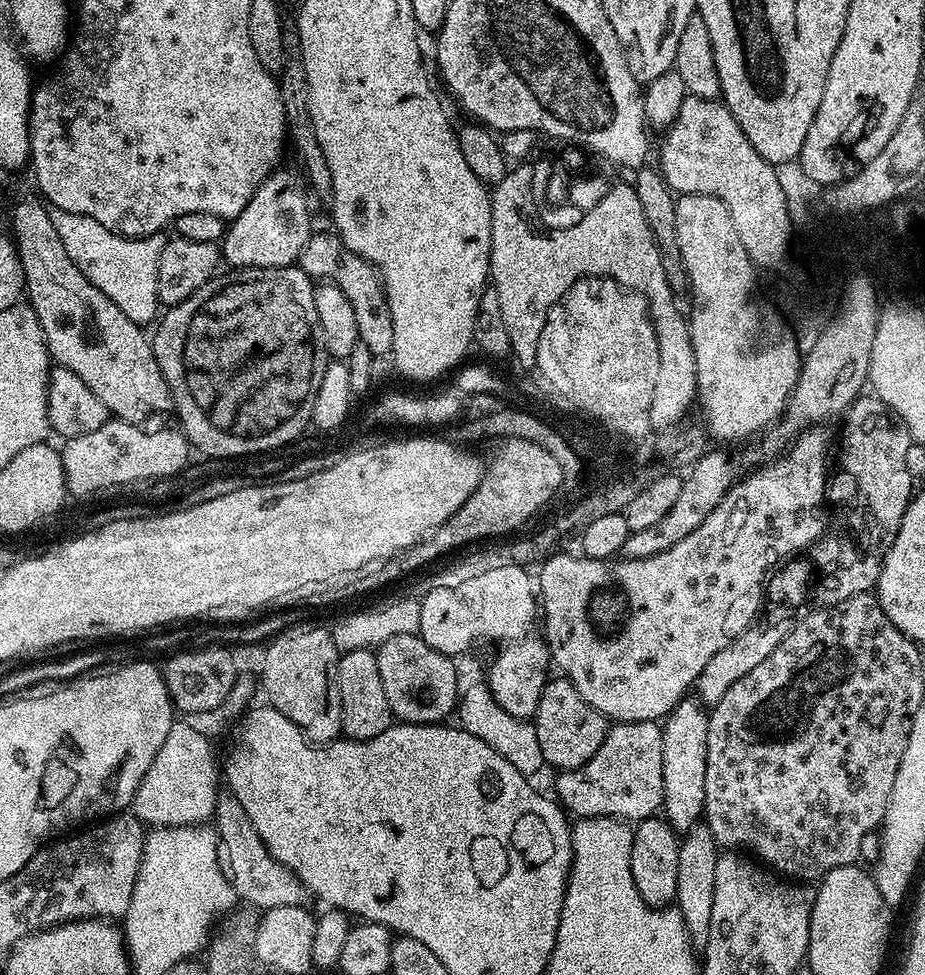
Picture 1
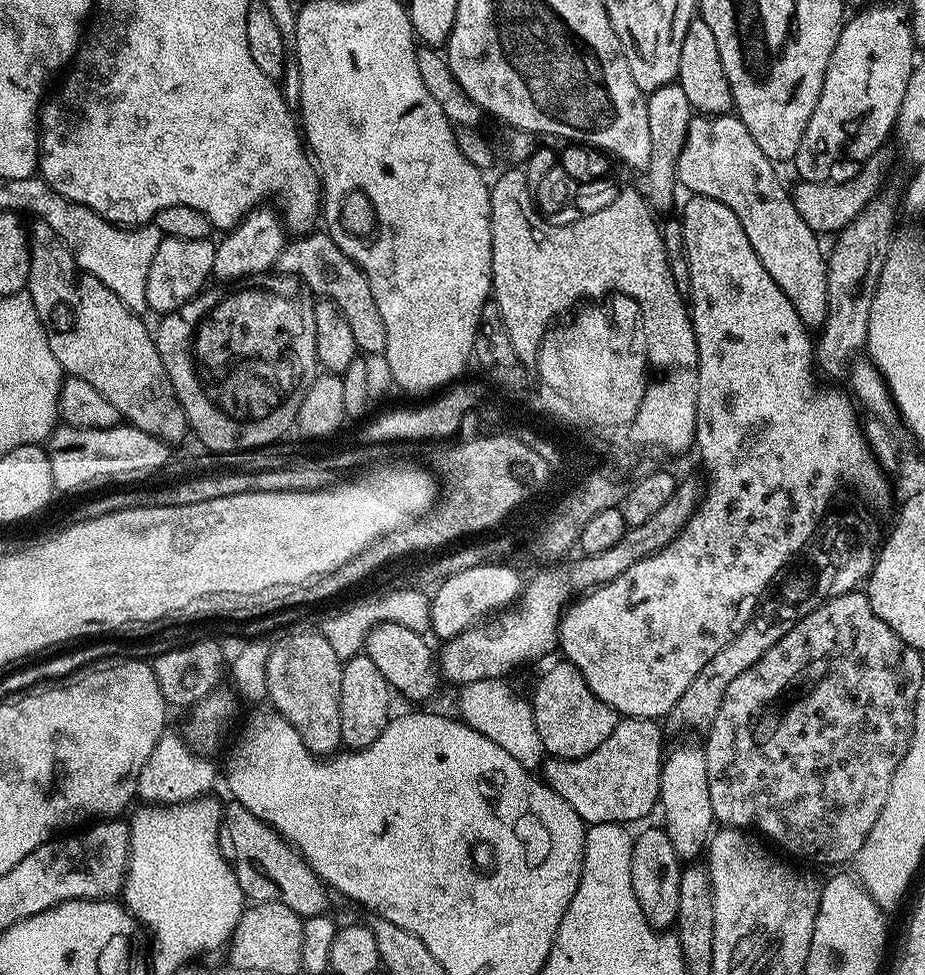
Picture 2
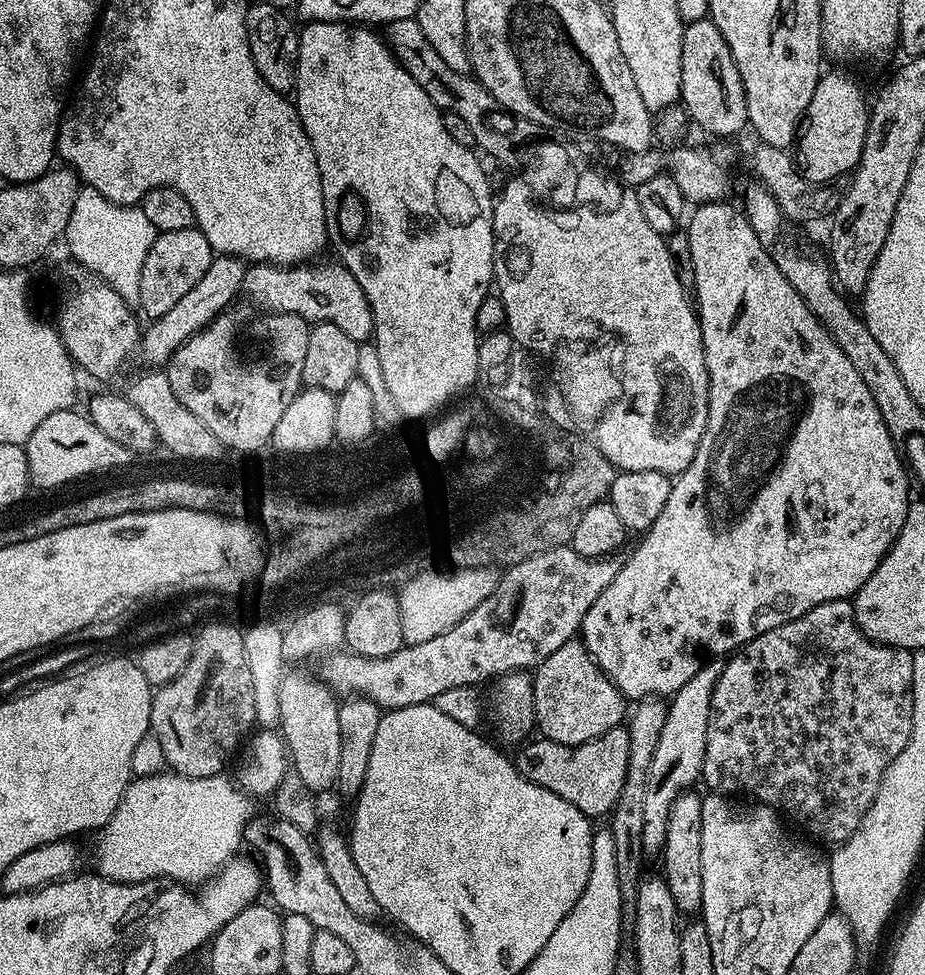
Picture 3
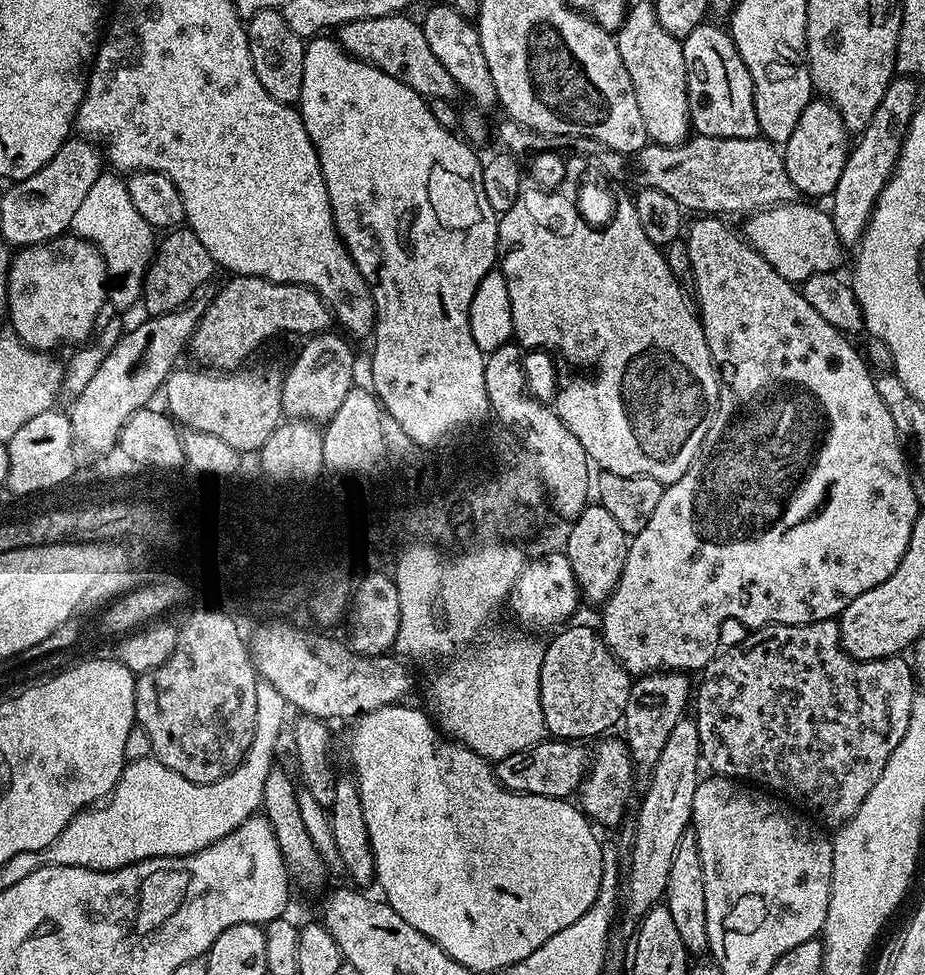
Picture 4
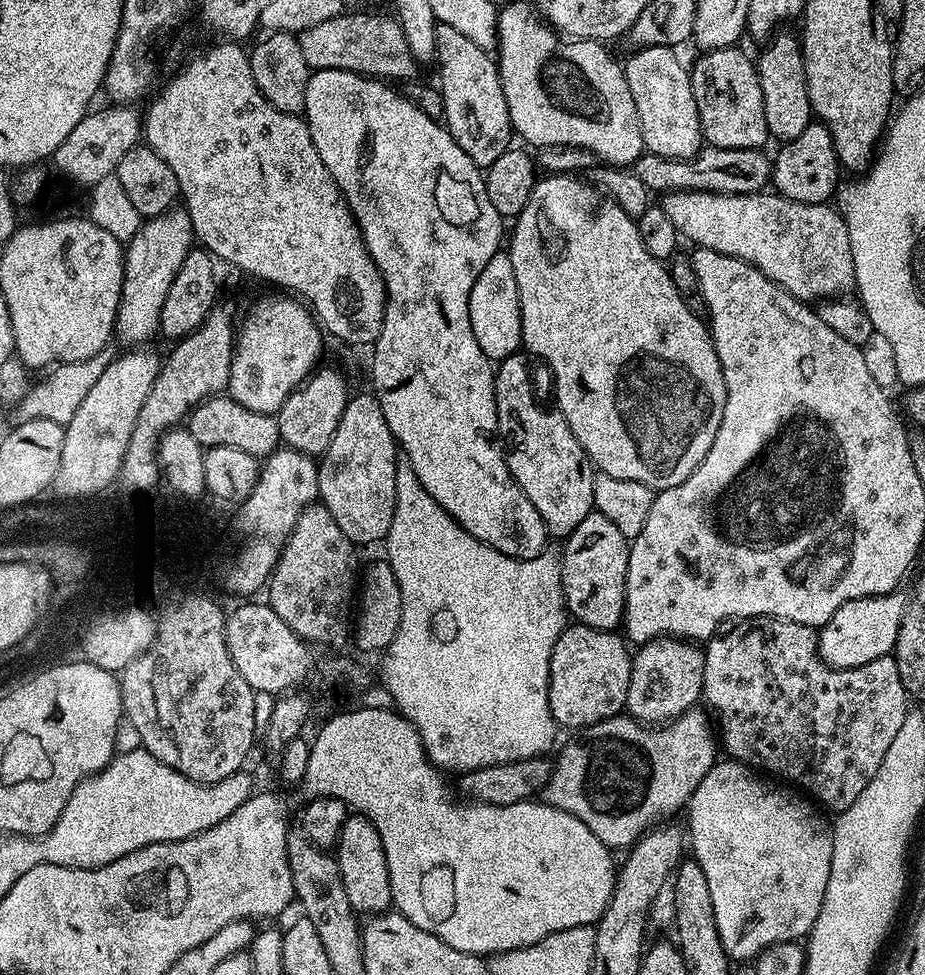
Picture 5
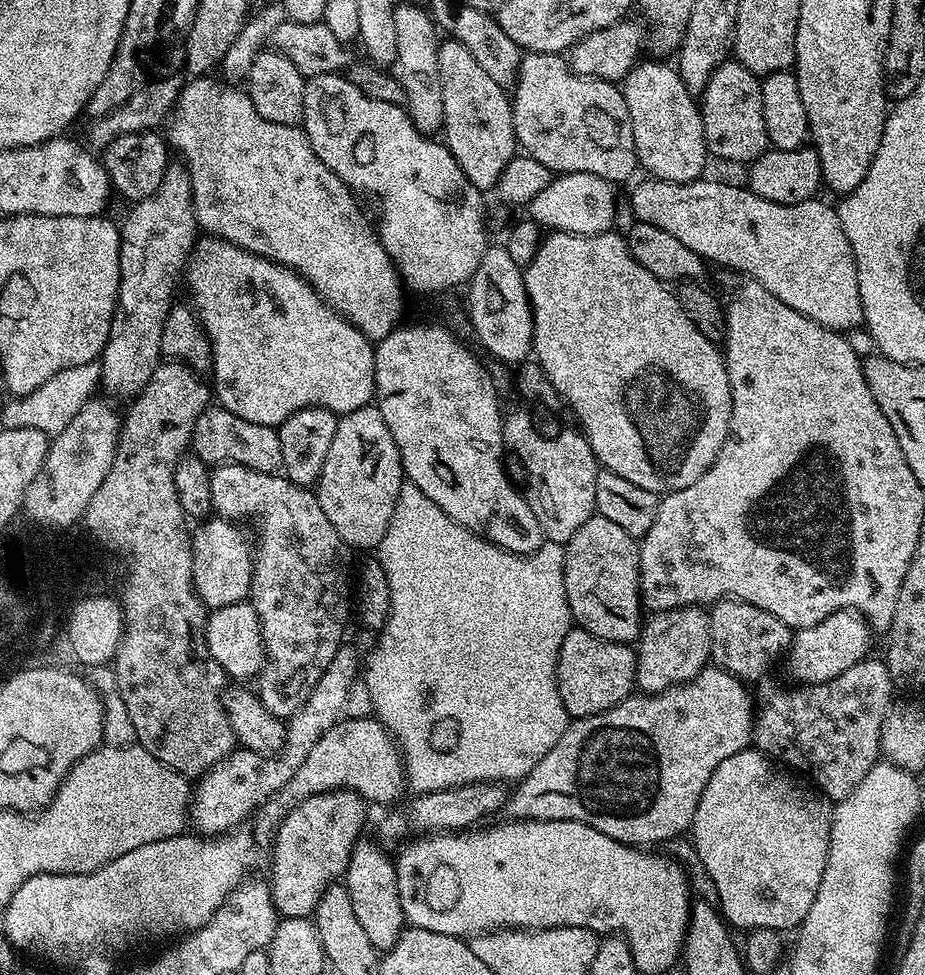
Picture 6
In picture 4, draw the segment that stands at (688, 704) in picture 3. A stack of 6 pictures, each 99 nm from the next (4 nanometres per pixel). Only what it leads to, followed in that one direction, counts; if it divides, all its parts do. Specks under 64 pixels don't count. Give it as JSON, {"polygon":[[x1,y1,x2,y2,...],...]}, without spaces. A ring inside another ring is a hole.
{"polygon":[[685,718,678,722,678,726,674,726,674,730,670,734,670,738,666,738,666,746,662,746,662,754,658,758,656,767,652,769,650,773,650,779,652,781,648,784,648,789,644,792,644,801,640,804,640,810,636,814,636,821,634,821,634,827,636,833,634,834,634,842,632,843,631,852,627,853,626,860,628,860,628,877,624,880,624,892,622,888,622,916,626,919,632,920,632,922,638,922,644,915,661,903,664,899,664,891,666,890,666,881,670,878,670,865,674,862,674,854,678,850,678,842,682,839,685,832,689,831,692,823,692,807,694,806,694,790,698,790,700,781,702,779,702,773,699,772,699,768,702,768,702,757,700,755,700,739,698,738,698,726,695,719]]}

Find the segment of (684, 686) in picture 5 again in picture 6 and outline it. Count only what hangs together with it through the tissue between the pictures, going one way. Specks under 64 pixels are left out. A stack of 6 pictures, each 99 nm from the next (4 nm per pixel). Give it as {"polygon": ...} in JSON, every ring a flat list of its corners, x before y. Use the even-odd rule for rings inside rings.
{"polygon":[[699,604,671,608,665,612,653,612,643,621,636,650,636,688,641,693,661,692,675,684,693,680,704,668,709,667,712,658,709,609]]}

